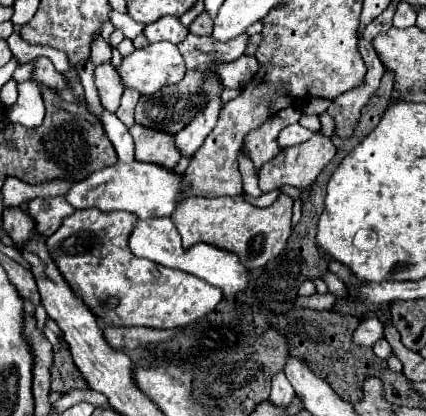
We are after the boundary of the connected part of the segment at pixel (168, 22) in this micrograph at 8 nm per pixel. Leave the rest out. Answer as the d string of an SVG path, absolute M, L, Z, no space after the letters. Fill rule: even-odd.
M161 17L159 21L151 23L145 27L145 37L149 39L149 43L157 43L157 41L169 41L169 43L179 43L185 39L185 35L189 33L189 29L185 29L179 19L175 17Z

